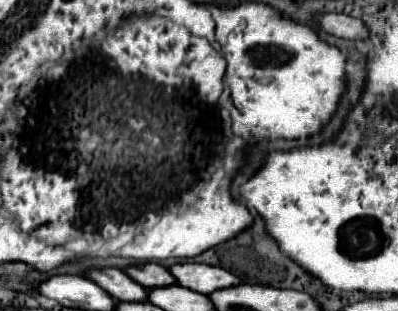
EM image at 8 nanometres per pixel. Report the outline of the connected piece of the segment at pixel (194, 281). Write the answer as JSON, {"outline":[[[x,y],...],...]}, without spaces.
{"outline":[[[178,263],[170,267],[170,273],[176,275],[182,287],[192,289],[196,293],[204,293],[204,295],[242,283],[242,279],[236,277],[234,273],[222,267],[212,267],[204,263]]]}

